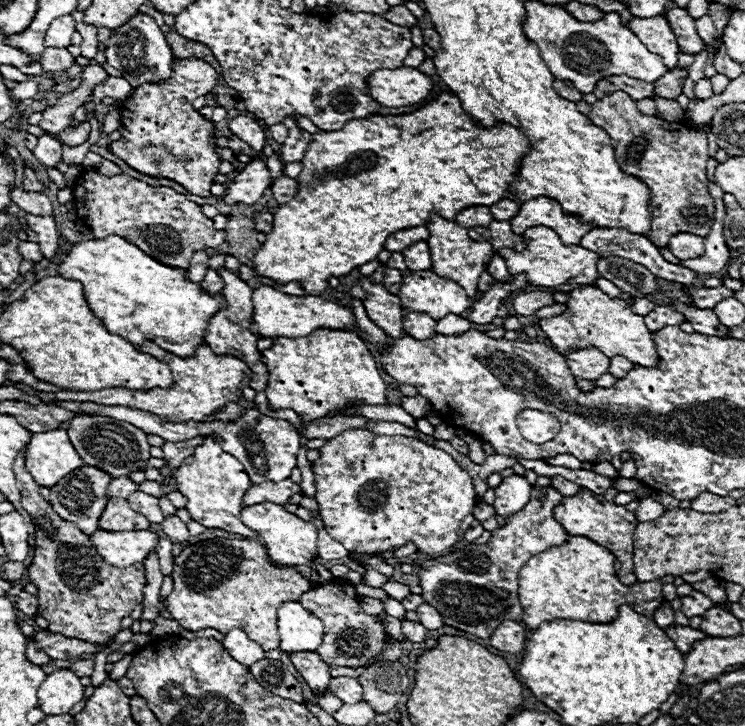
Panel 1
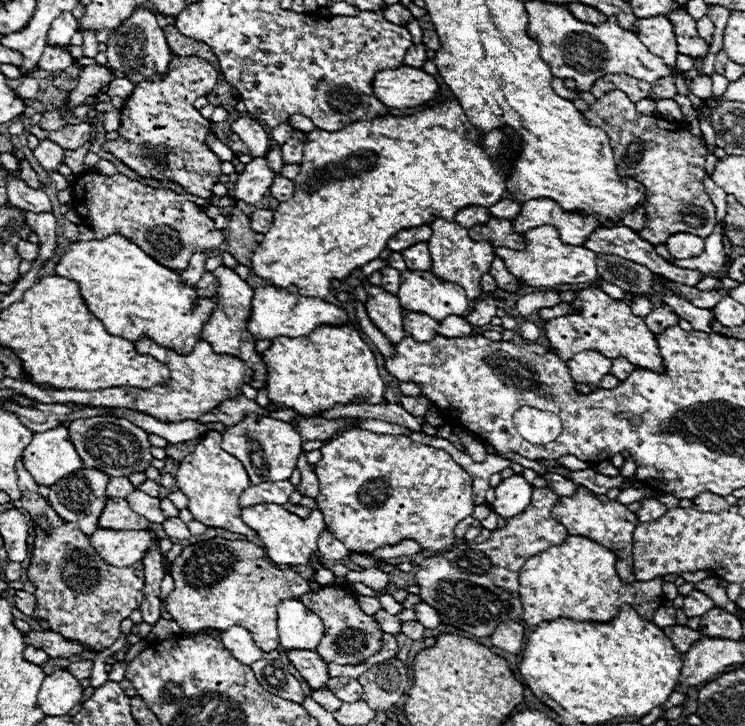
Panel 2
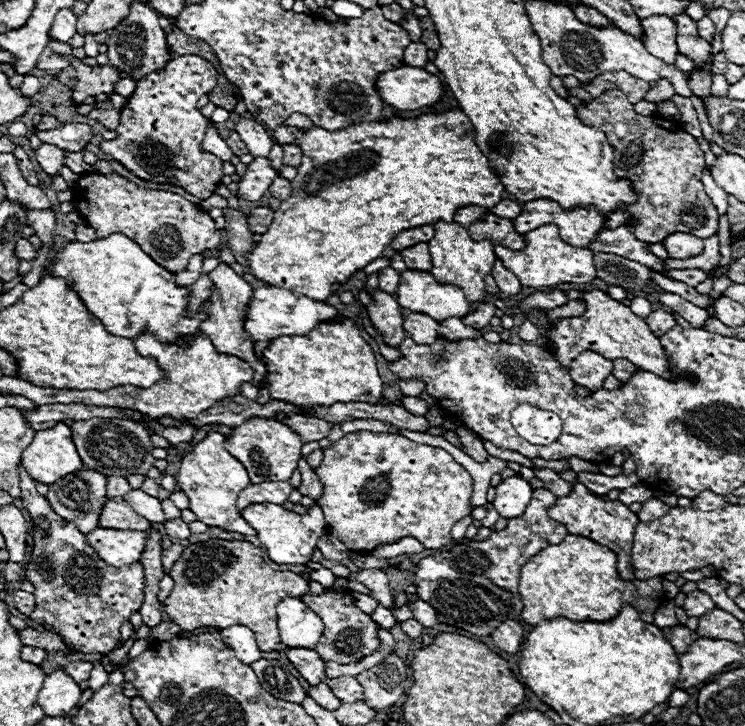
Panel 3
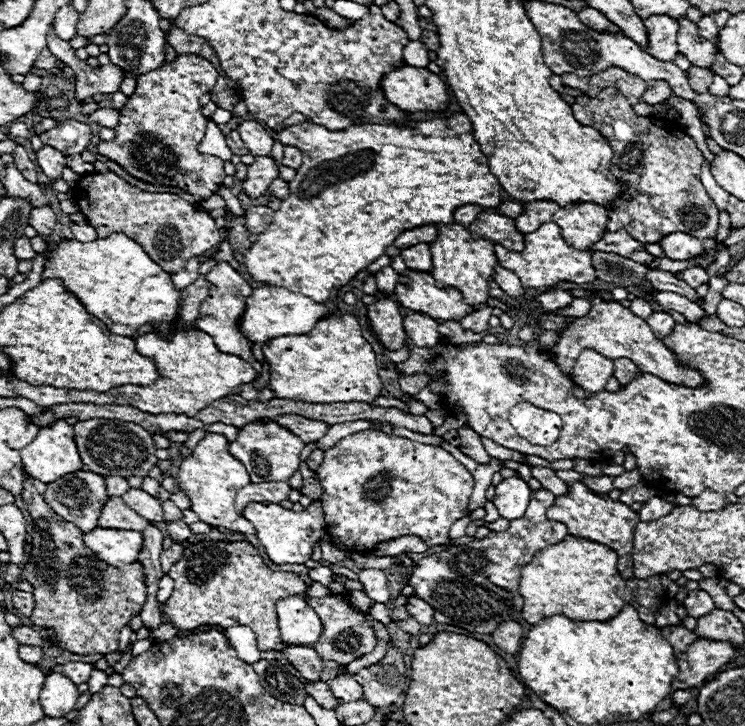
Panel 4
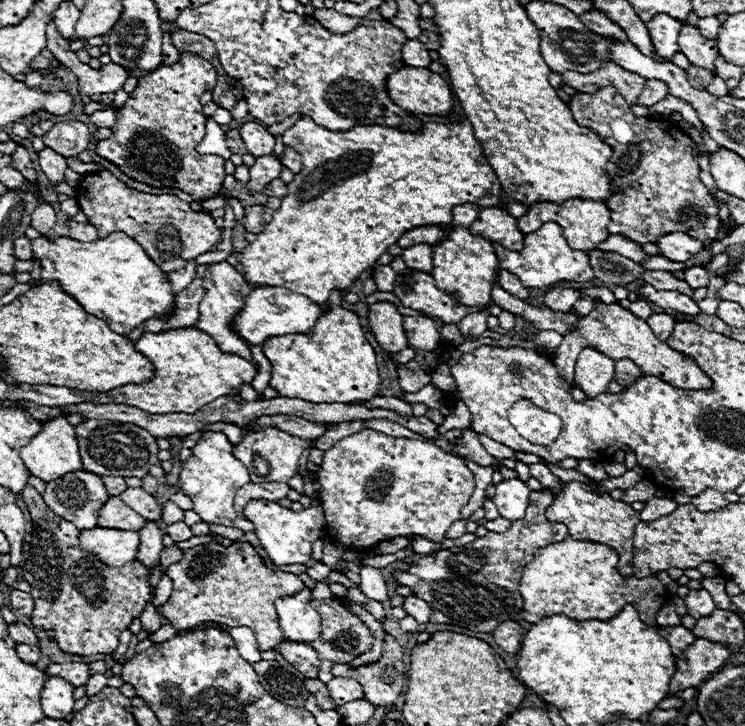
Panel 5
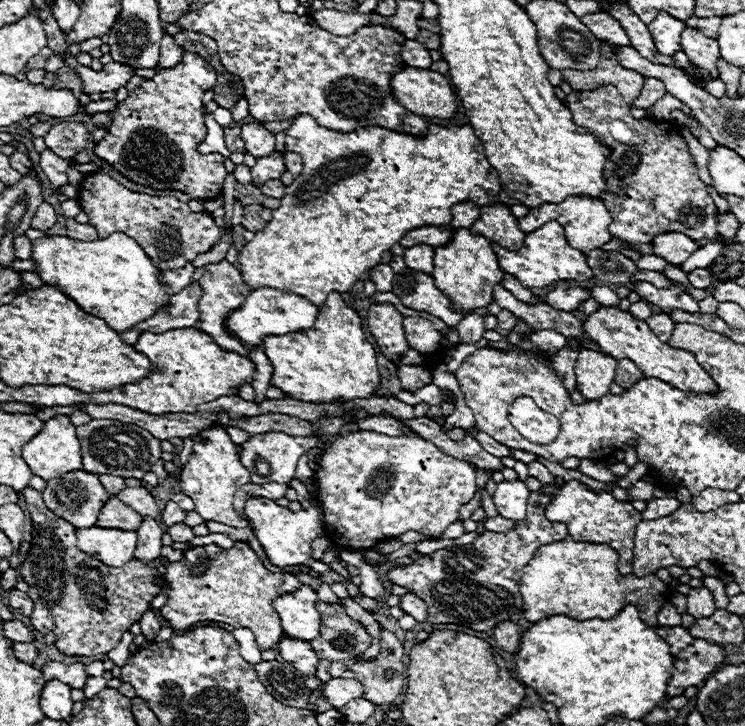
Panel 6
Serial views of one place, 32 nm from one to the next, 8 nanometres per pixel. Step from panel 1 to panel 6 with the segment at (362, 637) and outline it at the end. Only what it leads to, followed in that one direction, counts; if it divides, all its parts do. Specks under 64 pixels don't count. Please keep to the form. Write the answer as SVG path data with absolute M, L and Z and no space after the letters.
M316 602L316 608L322 616L322 628L320 636L310 644L320 660L344 662L356 658L372 644L366 628L350 618L340 604L336 608L326 602Z

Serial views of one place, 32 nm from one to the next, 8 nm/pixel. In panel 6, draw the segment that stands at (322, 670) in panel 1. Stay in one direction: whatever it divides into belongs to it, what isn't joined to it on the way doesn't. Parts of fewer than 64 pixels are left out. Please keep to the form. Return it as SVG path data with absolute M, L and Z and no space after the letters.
M282 638L278 644L278 652L282 654L284 660L288 660L296 670L300 670L306 676L316 676L316 666L318 658L316 652L312 652L312 646L304 640L292 640L292 638Z

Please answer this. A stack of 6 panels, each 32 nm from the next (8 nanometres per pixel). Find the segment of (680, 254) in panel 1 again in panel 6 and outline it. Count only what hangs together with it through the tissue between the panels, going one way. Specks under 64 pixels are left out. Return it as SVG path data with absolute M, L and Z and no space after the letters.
M666 232L654 238L654 254L664 258L670 264L682 264L686 262L696 250L700 250L700 244L682 232Z

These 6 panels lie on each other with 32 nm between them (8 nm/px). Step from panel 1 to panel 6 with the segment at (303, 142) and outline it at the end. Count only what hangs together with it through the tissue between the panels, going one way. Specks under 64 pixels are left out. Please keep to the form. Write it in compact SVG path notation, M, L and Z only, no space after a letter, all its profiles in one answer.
M286 150L286 152L284 152L284 164L286 164L286 168L288 168L294 176L298 176L298 174L302 172L302 160L300 160L300 154L296 154L296 152Z

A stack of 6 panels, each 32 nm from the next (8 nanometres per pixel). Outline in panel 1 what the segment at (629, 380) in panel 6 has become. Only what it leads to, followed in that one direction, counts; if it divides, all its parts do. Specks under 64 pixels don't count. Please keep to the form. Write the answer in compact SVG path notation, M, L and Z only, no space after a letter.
M614 356L614 358L610 358L610 368L608 368L608 372L614 376L614 378L624 378L626 374L628 374L628 370L632 370L634 368L634 364L628 360L628 358L624 358L624 356Z

